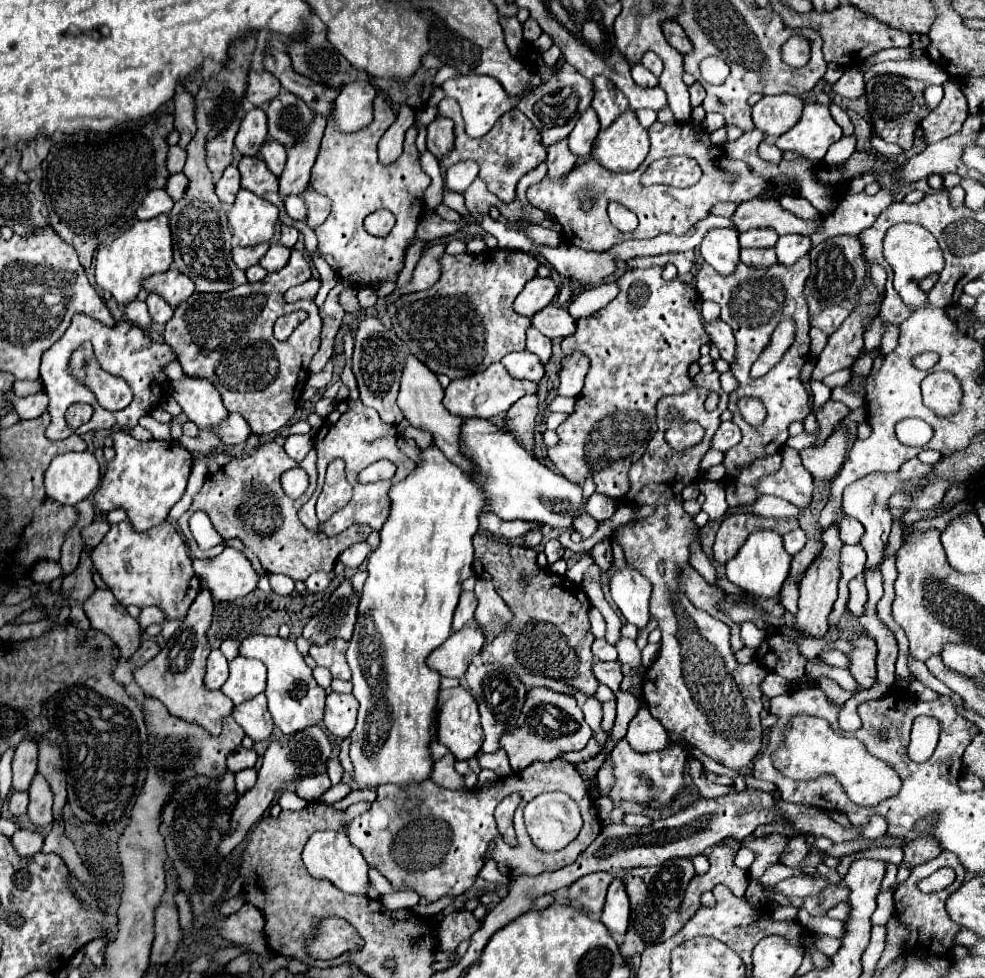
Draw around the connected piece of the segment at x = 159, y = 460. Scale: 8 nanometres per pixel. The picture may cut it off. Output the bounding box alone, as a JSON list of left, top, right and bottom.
[95,433,193,531]

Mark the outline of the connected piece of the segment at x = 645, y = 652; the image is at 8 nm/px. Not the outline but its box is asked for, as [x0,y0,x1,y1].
[642,642,661,667]

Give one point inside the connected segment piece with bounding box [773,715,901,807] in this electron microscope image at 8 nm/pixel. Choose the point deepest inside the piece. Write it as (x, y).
(811, 748)

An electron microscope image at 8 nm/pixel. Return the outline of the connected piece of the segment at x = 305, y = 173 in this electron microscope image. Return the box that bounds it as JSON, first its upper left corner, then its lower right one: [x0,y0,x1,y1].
[279,115,325,201]

